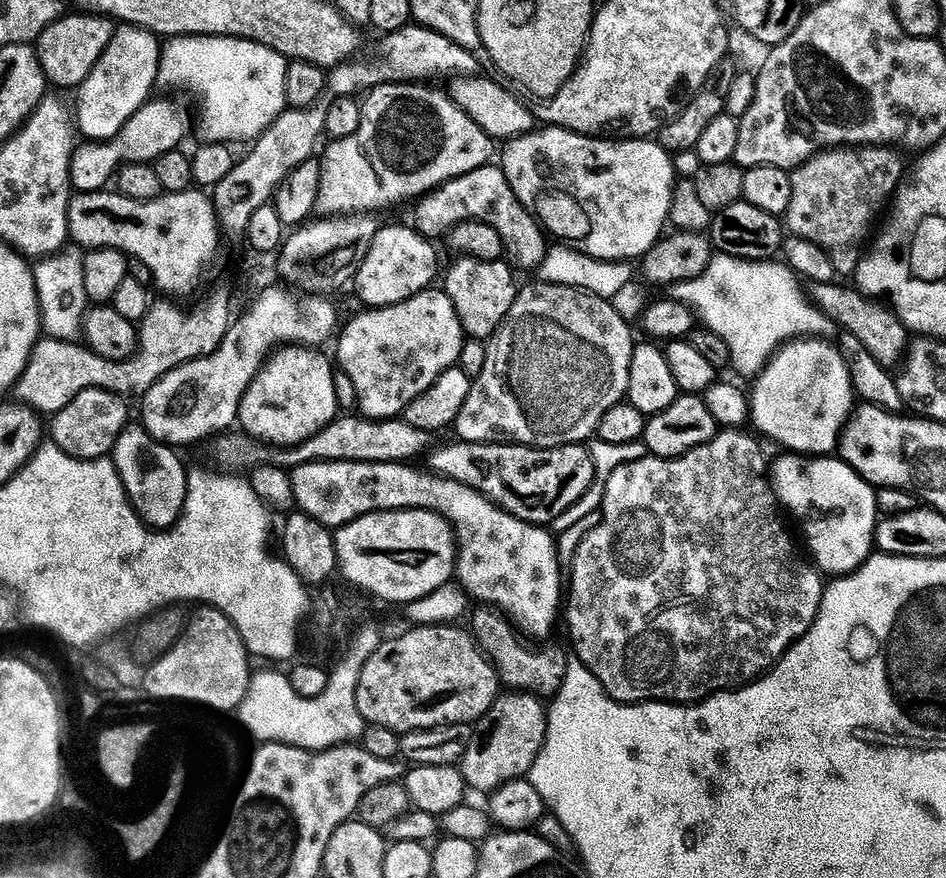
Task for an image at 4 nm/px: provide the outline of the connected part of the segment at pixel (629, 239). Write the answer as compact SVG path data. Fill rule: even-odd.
M544 126L526 136L519 136L507 145L504 152L502 167L518 202L527 208L536 217L541 228L549 237L557 236L557 241L563 242L567 247L575 248L576 251L586 254L594 260L605 262L636 262L643 258L651 248L665 235L664 226L669 223L671 214L672 192L678 181L676 168L672 165L673 157L655 139L641 138L629 140L627 138L597 138L595 136L579 136L577 132L571 132L565 128Z

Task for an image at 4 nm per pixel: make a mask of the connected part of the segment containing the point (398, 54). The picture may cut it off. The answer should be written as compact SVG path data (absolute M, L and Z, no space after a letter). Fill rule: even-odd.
M407 24L393 29L387 36L389 36L388 42L378 58L372 60L354 58L329 71L326 90L333 99L349 99L355 97L356 92L360 90L368 92L377 86L393 85L392 82L412 84L432 80L428 78L434 76L470 78L479 73L478 62L470 54L469 49L454 44L446 37L422 25Z

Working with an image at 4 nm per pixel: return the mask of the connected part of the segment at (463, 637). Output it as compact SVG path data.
M444 626L439 632L440 637L432 645L420 644L408 652L407 642L396 640L393 644L383 643L370 656L360 673L360 685L357 687L358 710L369 725L377 724L397 734L427 733L429 730L444 730L442 728L447 724L475 725L490 711L502 692L496 669L467 631L459 632L456 626Z

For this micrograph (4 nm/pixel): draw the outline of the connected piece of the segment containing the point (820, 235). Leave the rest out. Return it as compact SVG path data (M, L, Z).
M845 146L830 148L811 156L791 173L790 206L782 217L787 231L789 228L792 231L789 233L795 239L805 240L820 248L832 260L832 267L839 275L841 272L842 275L851 277L855 273L856 265L860 263L866 241L873 235L872 223L879 218L880 211L882 216L889 207L890 201L905 179L904 164L899 155L901 156L901 153L892 146Z

